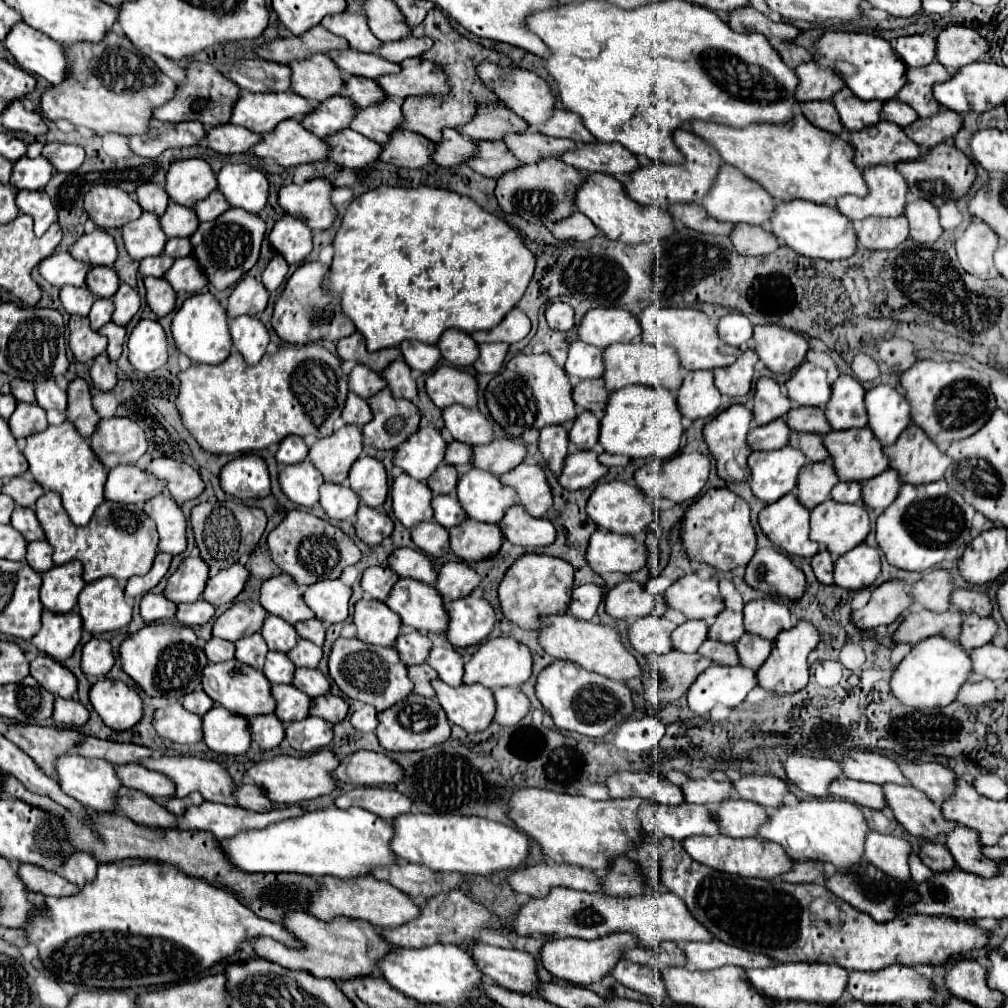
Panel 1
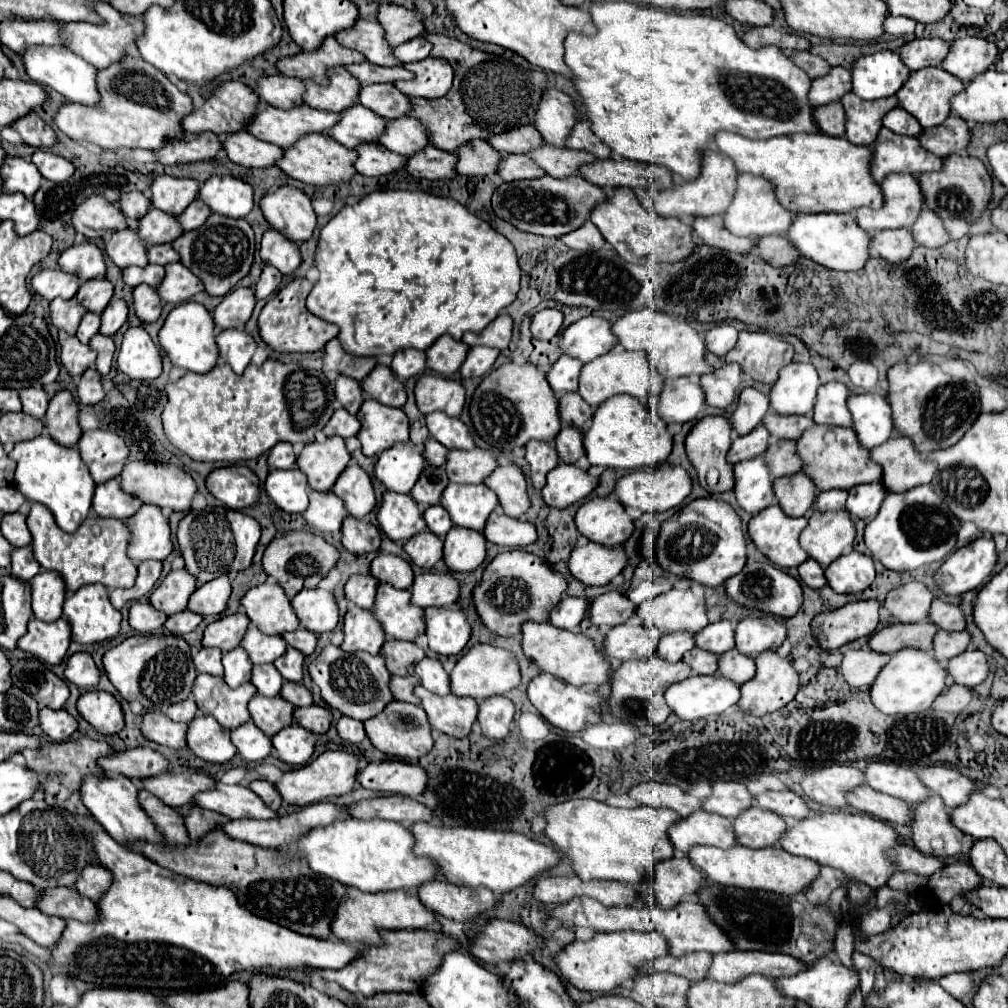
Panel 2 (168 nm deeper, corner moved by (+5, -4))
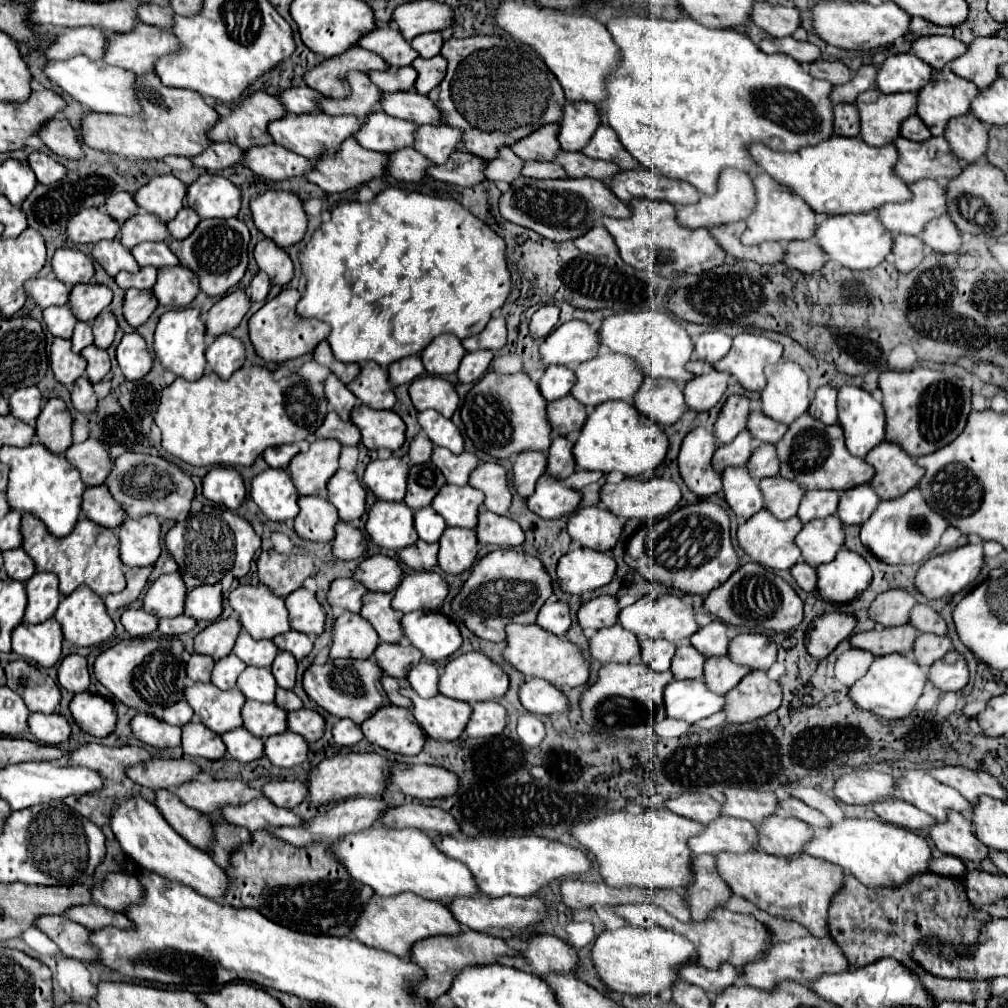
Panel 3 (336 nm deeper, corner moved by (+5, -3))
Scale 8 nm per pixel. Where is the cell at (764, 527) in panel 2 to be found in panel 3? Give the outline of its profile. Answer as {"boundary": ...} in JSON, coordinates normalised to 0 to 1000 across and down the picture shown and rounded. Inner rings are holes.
{"boundary":[[[755,505],[753,509],[749,509],[749,513],[745,513],[739,519],[733,521],[731,537],[733,537],[733,543],[749,559],[753,559],[757,563],[763,563],[763,564],[785,564],[785,561],[793,559],[793,555],[795,555],[795,547],[787,539],[789,531],[793,529],[795,523],[797,523],[797,519],[793,517],[793,513],[785,513],[785,515],[775,517],[771,513],[765,513],[765,509],[761,505]]]}

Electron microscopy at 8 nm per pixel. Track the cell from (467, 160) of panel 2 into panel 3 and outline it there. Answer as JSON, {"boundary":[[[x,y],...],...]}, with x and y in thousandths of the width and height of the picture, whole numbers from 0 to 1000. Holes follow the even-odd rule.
{"boundary":[[[499,146],[495,150],[495,156],[485,160],[485,166],[481,168],[481,176],[485,180],[511,180],[515,174],[517,174],[517,168],[519,168],[521,160],[515,158],[505,146]]]}

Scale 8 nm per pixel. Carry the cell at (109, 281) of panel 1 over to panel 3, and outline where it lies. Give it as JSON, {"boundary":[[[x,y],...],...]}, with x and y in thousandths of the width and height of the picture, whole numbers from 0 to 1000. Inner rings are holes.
{"boundary":[[[96,281],[74,283],[68,291],[66,303],[70,305],[76,318],[90,320],[110,301],[110,295],[112,291],[104,283],[96,283]]]}

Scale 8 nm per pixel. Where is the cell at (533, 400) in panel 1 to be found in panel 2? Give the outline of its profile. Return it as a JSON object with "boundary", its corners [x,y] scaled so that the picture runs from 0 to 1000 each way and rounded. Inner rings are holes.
{"boundary":[[[503,359],[481,373],[467,395],[465,409],[473,431],[497,448],[507,448],[513,442],[521,442],[525,437],[543,438],[557,427],[555,397],[551,395],[543,373],[525,359]]]}

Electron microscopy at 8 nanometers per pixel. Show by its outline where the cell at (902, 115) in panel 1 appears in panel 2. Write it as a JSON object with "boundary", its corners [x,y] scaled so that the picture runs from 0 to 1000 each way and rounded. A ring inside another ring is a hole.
{"boundary":[[[892,105],[878,113],[876,125],[886,129],[888,133],[896,133],[896,135],[910,135],[914,131],[914,123],[902,111],[898,111]]]}

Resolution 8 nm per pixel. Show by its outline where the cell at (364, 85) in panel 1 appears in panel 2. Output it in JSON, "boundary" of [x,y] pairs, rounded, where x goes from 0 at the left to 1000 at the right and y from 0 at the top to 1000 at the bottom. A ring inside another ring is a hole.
{"boundary":[[[390,83],[358,85],[356,101],[382,119],[392,119],[396,115],[402,115],[408,107],[406,97],[402,93],[398,93]]]}

